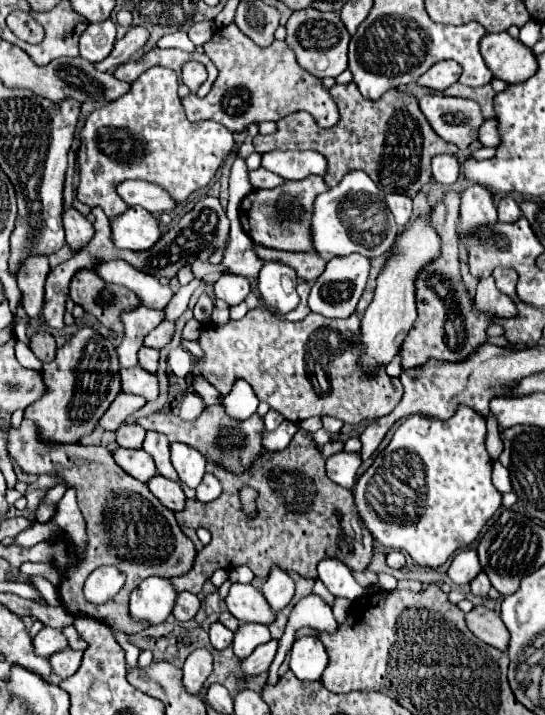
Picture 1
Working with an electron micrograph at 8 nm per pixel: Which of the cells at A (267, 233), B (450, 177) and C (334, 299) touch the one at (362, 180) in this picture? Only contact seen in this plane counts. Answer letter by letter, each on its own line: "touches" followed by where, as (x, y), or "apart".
A: touches (311, 216)
B: apart
C: touches (351, 253)

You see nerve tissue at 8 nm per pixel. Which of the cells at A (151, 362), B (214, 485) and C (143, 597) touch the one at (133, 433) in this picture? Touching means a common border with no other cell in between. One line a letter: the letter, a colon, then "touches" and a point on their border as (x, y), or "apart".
A: apart
B: apart
C: apart

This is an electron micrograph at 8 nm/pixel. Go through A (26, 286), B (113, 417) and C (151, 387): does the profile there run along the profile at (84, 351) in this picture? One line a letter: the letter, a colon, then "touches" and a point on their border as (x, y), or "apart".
A: apart
B: touches (108, 407)
C: touches (121, 379)

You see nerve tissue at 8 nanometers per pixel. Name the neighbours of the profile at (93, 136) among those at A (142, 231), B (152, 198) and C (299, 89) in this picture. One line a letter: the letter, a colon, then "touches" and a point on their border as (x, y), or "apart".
A: touches (120, 214)
B: touches (142, 180)
C: touches (203, 119)

